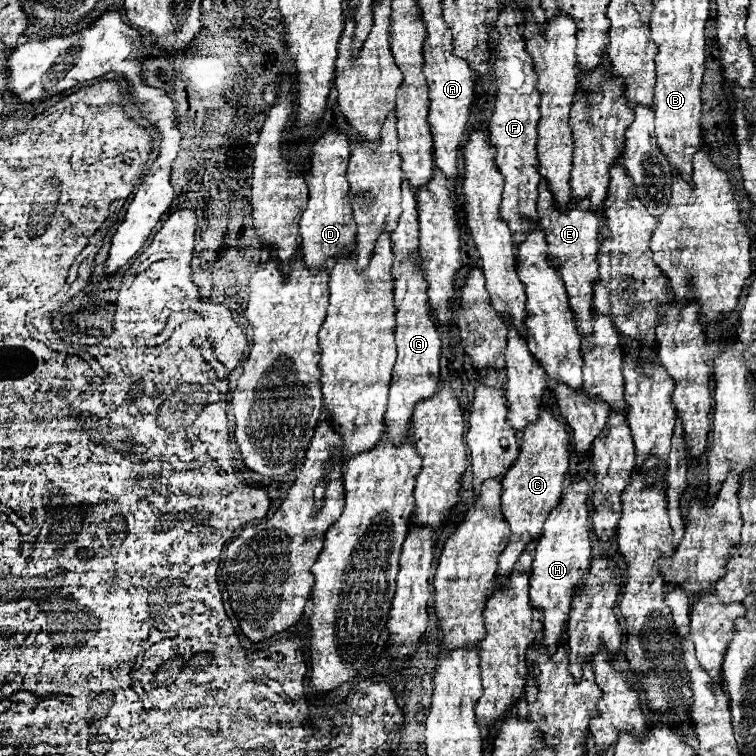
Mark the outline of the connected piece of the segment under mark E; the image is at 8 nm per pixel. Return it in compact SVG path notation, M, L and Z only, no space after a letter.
M539 184L539 200L537 200L537 212L539 222L545 232L545 240L549 244L547 258L549 262L559 268L561 280L567 288L569 296L569 308L575 314L575 320L579 322L579 330L583 336L593 334L591 324L591 300L593 300L593 284L599 282L599 264L595 262L599 254L599 236L601 236L601 222L595 212L589 210L589 200L573 202L567 208L567 212L559 212L555 208L555 202L551 198L551 192L547 192L547 184Z

